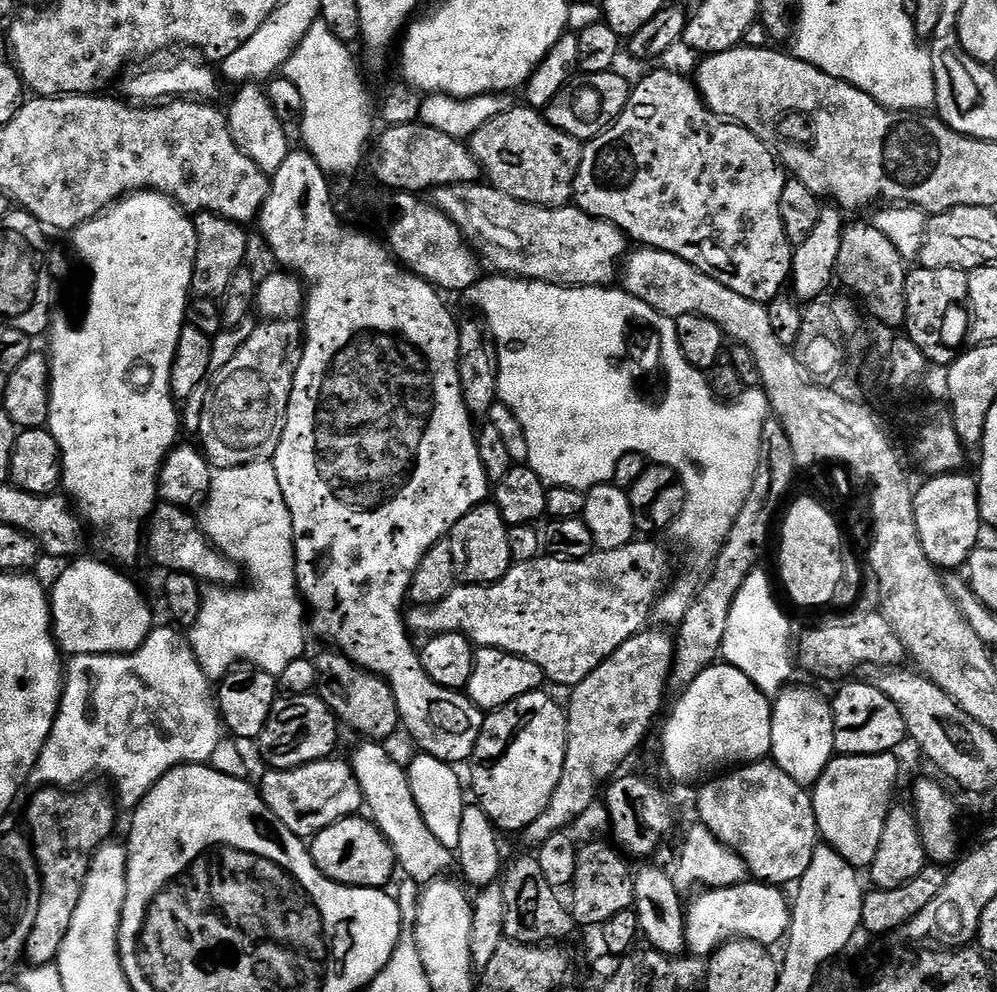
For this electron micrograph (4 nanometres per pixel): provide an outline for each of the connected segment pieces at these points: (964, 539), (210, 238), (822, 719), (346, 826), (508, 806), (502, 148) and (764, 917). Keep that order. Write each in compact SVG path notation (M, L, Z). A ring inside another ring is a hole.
M949 474L947 476L934 476L925 479L925 484L915 489L914 514L918 522L918 538L922 538L922 550L926 550L926 558L931 564L941 570L960 570L967 565L970 554L981 543L980 528L980 498L978 484L965 474Z
M214 212L195 213L196 257L192 275L192 295L188 301L187 323L194 325L202 334L213 338L219 337L224 328L224 305L222 303L226 290L230 290L230 278L239 268L245 267L248 256L248 236L245 225L235 224L225 216Z
M790 684L773 701L773 763L800 785L813 787L834 758L834 726L831 703L806 686Z
M360 814L348 816L311 837L312 857L318 870L339 884L349 884L351 888L387 889L392 875L398 872L395 852L378 824L362 817Z
M547 691L531 692L506 706L496 709L495 712L487 713L484 717L484 725L480 731L480 737L476 743L476 749L472 752L470 767L472 767L472 788L476 791L474 796L475 803L479 804L480 809L496 823L497 829L501 833L516 832L523 833L525 828L531 824L550 806L550 798L554 798L554 790L558 790L558 778L562 778L562 766L566 762L566 742L568 741L568 718L563 707L560 708L547 696Z
M513 106L474 133L470 147L487 183L502 194L543 208L562 208L573 203L572 187L584 150L581 141L550 126L543 111Z
M745 882L734 884L731 888L712 888L697 898L693 904L689 903L686 908L686 934L688 935L689 953L708 958L716 949L723 947L727 942L734 939L753 940L756 943L767 946L775 946L780 940L783 941L788 934L788 927L792 925L792 910L789 897L784 897L779 887L759 882Z

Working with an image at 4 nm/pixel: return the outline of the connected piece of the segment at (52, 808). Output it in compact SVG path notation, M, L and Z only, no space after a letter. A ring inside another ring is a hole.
M44 786L28 804L26 832L31 839L32 850L36 853L42 886L38 918L34 930L30 932L26 949L27 963L32 966L51 964L59 955L60 947L70 930L71 919L82 898L84 883L88 878L88 865L96 851L113 839L117 801L111 791L108 793L104 788L88 787L69 790Z

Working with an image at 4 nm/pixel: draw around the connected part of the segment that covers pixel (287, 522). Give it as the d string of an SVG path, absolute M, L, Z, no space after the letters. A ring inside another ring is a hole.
M259 460L253 464L242 464L239 468L227 468L220 466L213 471L212 485L208 491L206 499L203 501L204 520L202 516L202 527L205 536L211 540L212 545L219 552L223 552L235 564L239 564L241 569L253 580L253 584L249 588L245 586L212 586L204 592L202 598L202 610L196 623L191 625L190 631L187 633L186 639L192 645L194 654L198 658L198 662L202 666L202 670L207 674L209 681L219 682L223 680L227 672L232 671L237 666L251 666L253 668L261 668L270 673L271 676L277 678L282 674L282 670L286 670L286 666L290 666L290 662L294 662L300 656L305 655L304 649L304 624L306 628L306 605L301 597L300 589L296 586L296 539L294 538L294 530L292 529L292 519L290 518L290 510L286 506L286 498L282 494L282 486L278 486L278 474L274 470L274 466L266 460Z

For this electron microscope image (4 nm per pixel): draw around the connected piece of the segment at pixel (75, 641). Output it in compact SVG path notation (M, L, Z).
M76 558L50 588L56 643L69 657L136 652L151 634L152 608L140 588L115 563Z

